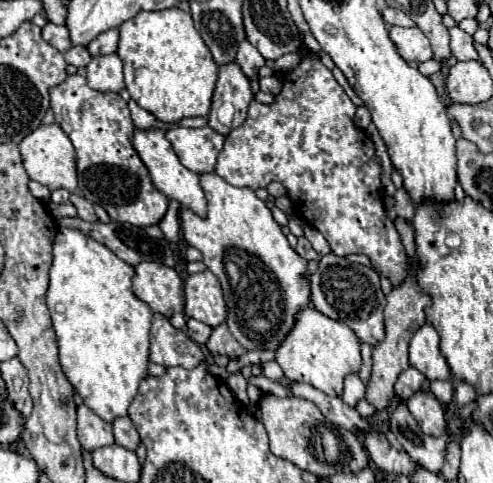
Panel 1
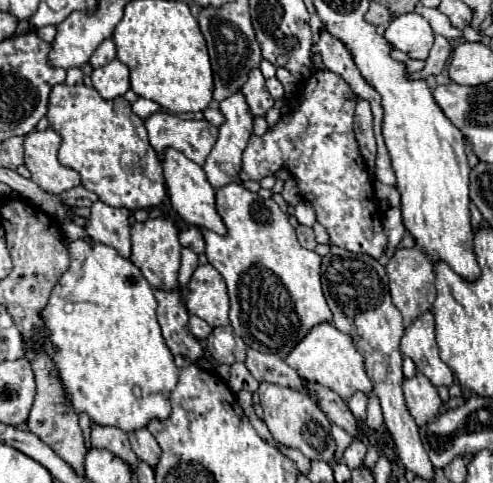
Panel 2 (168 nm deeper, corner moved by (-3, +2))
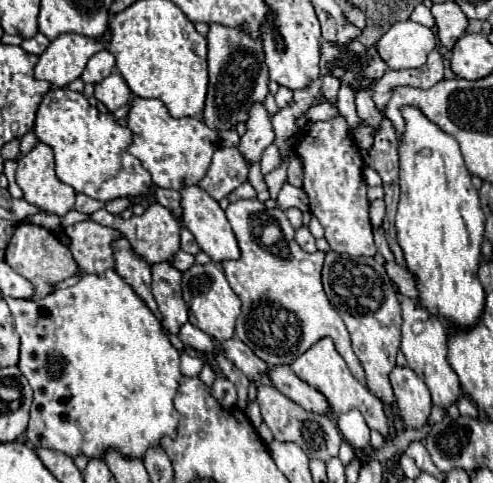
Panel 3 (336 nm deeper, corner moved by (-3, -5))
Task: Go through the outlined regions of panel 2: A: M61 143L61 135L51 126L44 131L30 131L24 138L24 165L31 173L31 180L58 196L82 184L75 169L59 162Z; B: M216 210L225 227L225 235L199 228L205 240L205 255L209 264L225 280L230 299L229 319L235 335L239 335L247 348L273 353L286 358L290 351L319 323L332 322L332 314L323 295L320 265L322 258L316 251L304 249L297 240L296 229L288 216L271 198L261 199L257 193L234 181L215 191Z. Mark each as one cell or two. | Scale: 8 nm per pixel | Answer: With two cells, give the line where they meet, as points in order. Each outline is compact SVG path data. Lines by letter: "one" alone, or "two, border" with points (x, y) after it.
A: one
B: one

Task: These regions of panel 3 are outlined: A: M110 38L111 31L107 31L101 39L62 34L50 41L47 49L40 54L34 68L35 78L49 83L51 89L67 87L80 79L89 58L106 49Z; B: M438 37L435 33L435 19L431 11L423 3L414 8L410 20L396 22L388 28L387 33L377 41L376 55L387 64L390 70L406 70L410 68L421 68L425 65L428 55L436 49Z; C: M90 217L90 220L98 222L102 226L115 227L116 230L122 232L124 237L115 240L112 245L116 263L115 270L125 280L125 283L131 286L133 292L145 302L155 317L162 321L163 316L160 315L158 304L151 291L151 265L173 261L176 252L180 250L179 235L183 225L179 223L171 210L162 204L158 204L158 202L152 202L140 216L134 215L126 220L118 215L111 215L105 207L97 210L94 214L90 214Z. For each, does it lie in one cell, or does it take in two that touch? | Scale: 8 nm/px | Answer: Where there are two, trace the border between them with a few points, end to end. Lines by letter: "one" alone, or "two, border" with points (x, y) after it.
A: one
B: two, border (410, 19), (422, 24), (434, 30)
C: two, border (123, 237), (132, 249), (150, 265)

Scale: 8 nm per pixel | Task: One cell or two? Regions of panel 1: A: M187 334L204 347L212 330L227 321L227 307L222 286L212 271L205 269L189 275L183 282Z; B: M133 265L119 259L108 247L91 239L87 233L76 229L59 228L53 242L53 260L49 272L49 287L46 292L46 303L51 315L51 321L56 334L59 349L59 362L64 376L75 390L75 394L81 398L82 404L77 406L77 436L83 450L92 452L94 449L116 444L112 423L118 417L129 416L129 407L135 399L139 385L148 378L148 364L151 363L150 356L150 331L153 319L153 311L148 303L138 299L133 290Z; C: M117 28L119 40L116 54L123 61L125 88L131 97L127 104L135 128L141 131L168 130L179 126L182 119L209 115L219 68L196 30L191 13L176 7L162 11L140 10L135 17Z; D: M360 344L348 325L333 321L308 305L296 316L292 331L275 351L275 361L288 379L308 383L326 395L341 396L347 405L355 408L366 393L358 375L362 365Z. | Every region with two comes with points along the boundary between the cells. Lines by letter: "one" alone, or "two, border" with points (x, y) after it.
A: two, border (187, 318), (196, 318), (212, 328)
B: two, border (82, 402), (96, 413), (110, 424)
C: two, border (131, 100), (133, 99), (160, 120), (178, 122)
D: two, border (357, 374), (351, 373), (343, 381), (341, 396)

